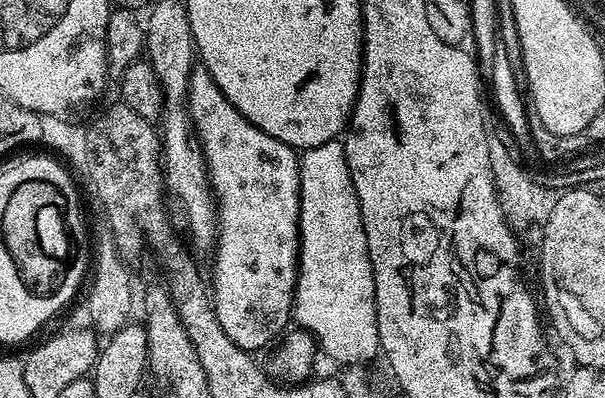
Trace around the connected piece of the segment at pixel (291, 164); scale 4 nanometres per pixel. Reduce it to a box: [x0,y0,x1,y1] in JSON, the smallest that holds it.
[187,66,301,354]

